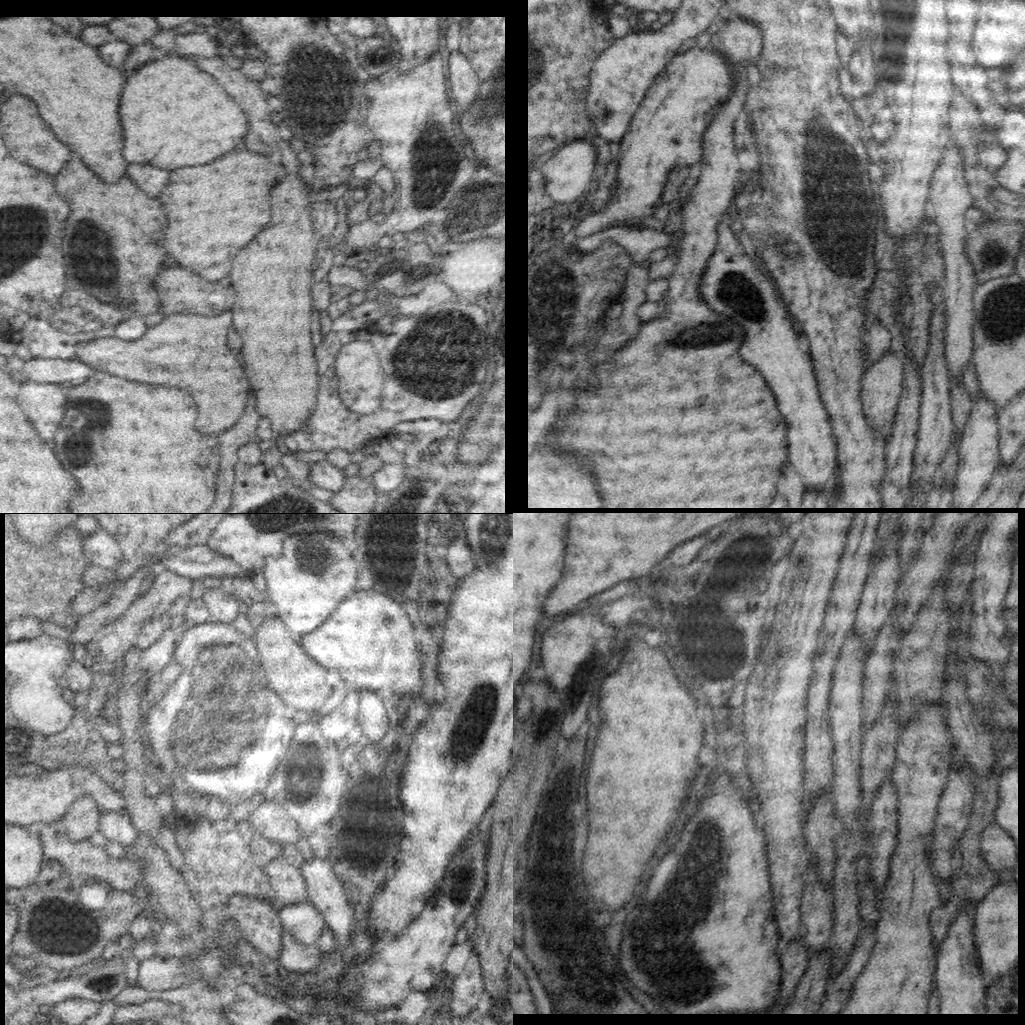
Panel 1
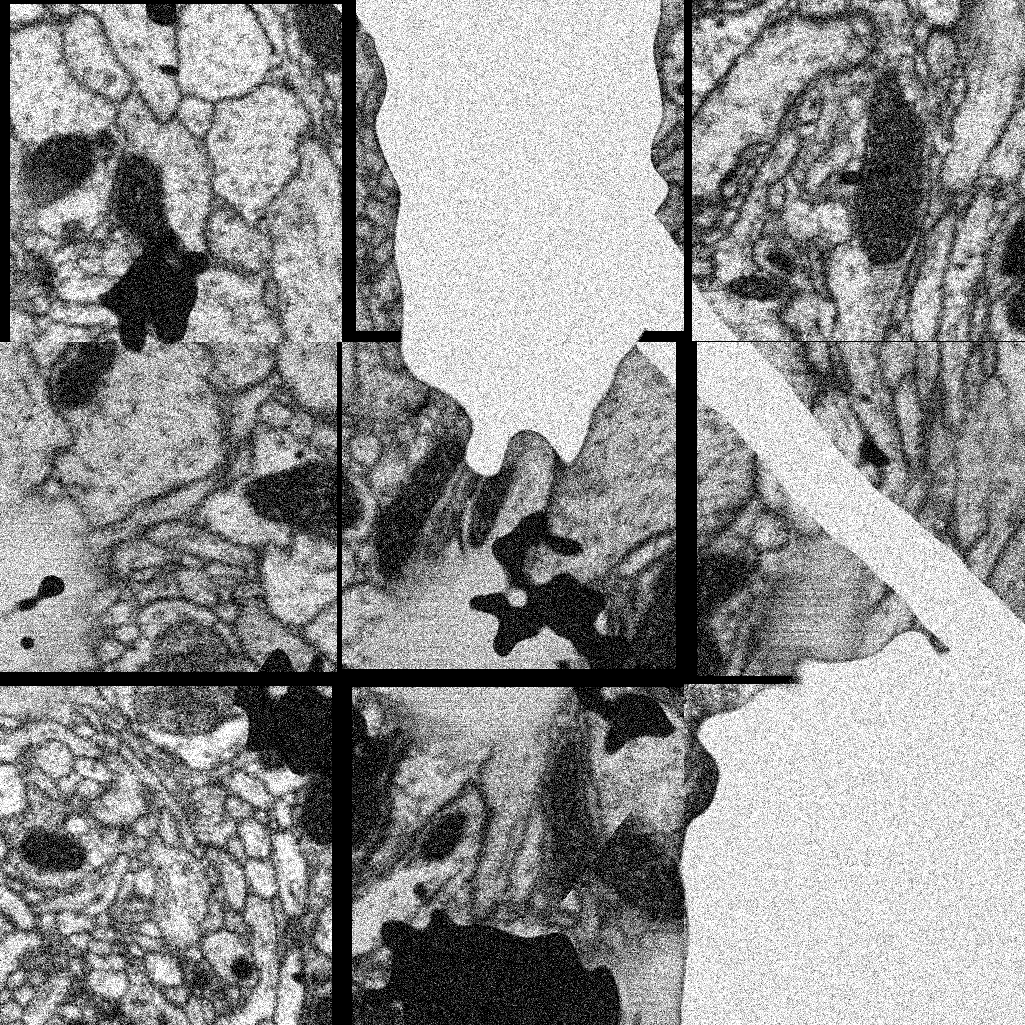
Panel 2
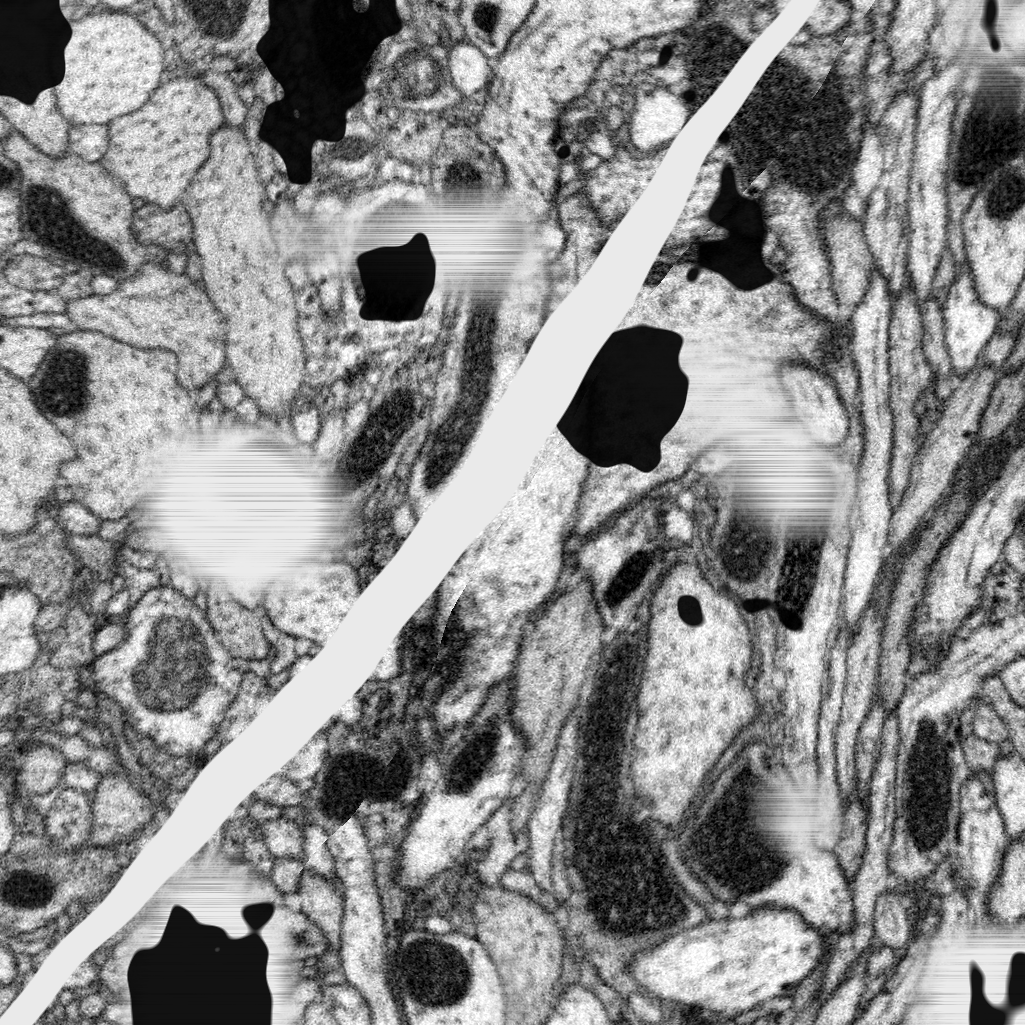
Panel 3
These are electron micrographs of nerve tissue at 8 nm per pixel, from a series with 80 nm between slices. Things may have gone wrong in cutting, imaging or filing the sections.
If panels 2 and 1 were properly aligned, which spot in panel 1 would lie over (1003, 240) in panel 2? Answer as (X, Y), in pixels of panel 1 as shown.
(964, 249)

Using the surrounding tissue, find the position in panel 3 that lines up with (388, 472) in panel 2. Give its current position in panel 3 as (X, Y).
(323, 446)

